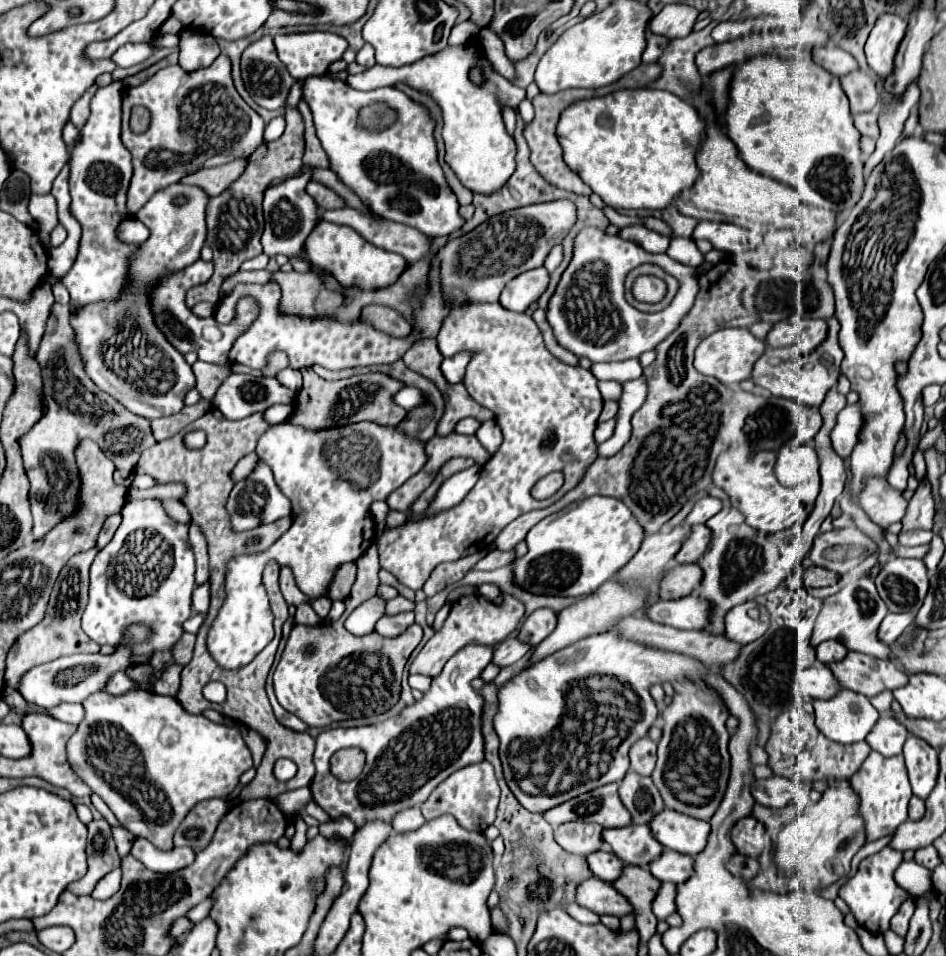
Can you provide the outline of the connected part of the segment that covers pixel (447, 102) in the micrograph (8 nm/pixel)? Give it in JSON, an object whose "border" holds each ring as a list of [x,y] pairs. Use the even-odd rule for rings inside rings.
{"border":[[[468,40],[468,44],[458,48],[444,48],[434,56],[426,56],[410,66],[372,66],[370,70],[348,76],[348,84],[356,90],[374,90],[380,86],[394,86],[396,82],[404,82],[416,90],[428,92],[444,112],[444,144],[446,144],[446,162],[456,172],[460,182],[480,194],[492,194],[508,180],[514,172],[514,140],[506,132],[500,106],[506,104],[510,108],[518,106],[520,100],[526,98],[523,88],[512,86],[504,76],[496,74],[484,58],[484,50],[478,40]],[[472,66],[484,66],[486,82],[484,86],[474,86],[468,80],[468,70]]]}

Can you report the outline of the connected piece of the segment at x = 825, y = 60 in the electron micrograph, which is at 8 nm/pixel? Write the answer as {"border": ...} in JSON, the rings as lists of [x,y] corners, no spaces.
{"border":[[[826,46],[826,48],[814,48],[814,60],[826,68],[830,74],[834,76],[846,76],[854,70],[858,70],[858,62],[854,60],[854,56],[850,56],[850,52],[836,48],[836,46]]]}

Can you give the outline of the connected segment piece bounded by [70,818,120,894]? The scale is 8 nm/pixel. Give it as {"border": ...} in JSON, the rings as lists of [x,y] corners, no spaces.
{"border":[[[104,818],[92,820],[88,824],[86,854],[88,854],[88,872],[82,880],[76,880],[74,884],[70,884],[70,890],[74,894],[92,894],[98,880],[104,878],[110,870],[120,866],[120,856],[116,852],[116,846],[110,834],[110,824]]]}

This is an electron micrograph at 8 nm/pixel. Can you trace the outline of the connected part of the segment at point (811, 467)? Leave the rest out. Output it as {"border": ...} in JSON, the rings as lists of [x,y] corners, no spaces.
{"border":[[[808,444],[796,448],[780,448],[776,462],[776,476],[782,484],[798,490],[798,498],[808,510],[814,508],[820,494],[820,474],[816,450]]]}

